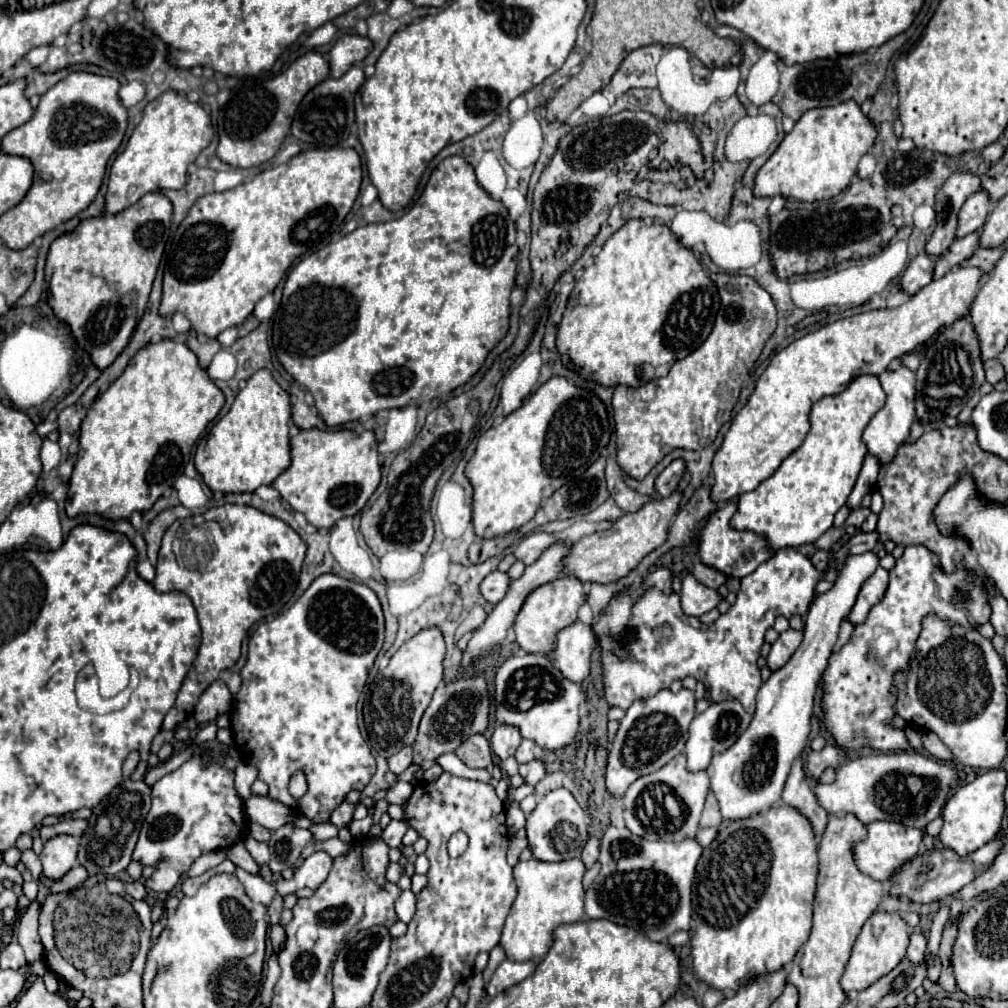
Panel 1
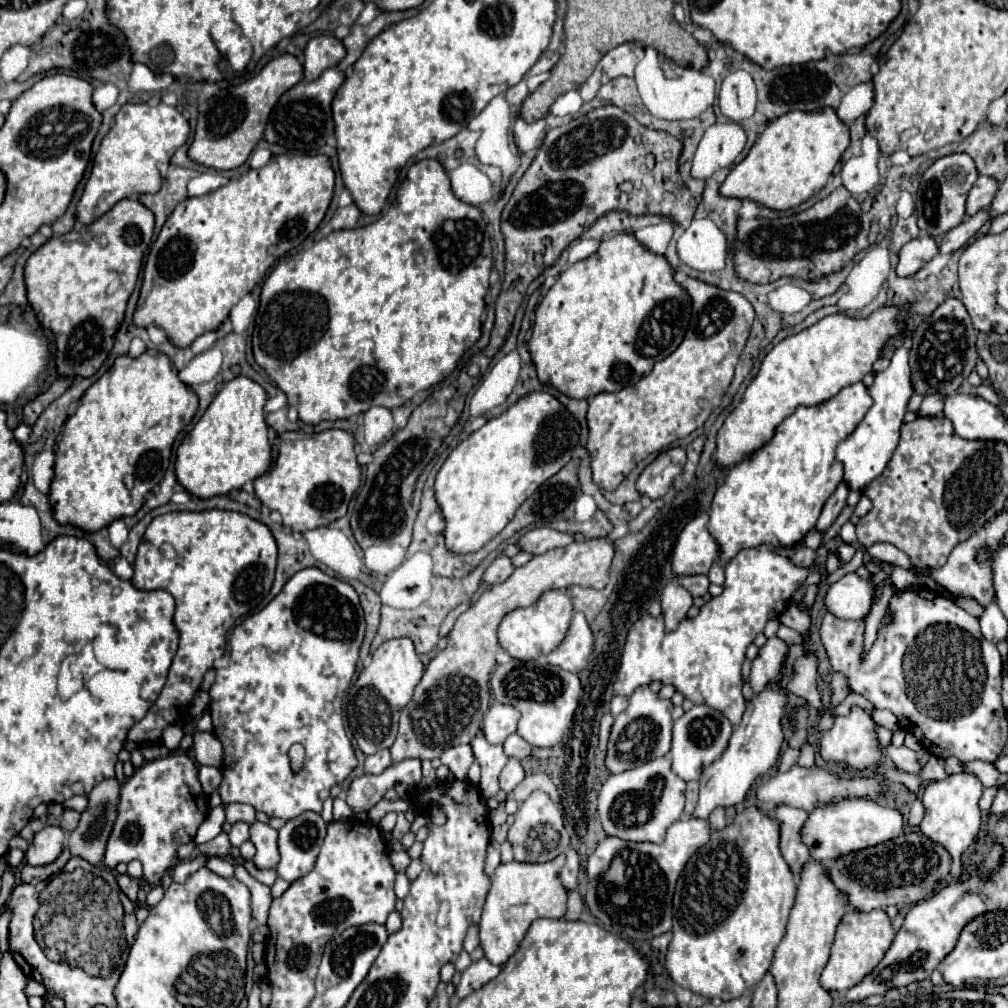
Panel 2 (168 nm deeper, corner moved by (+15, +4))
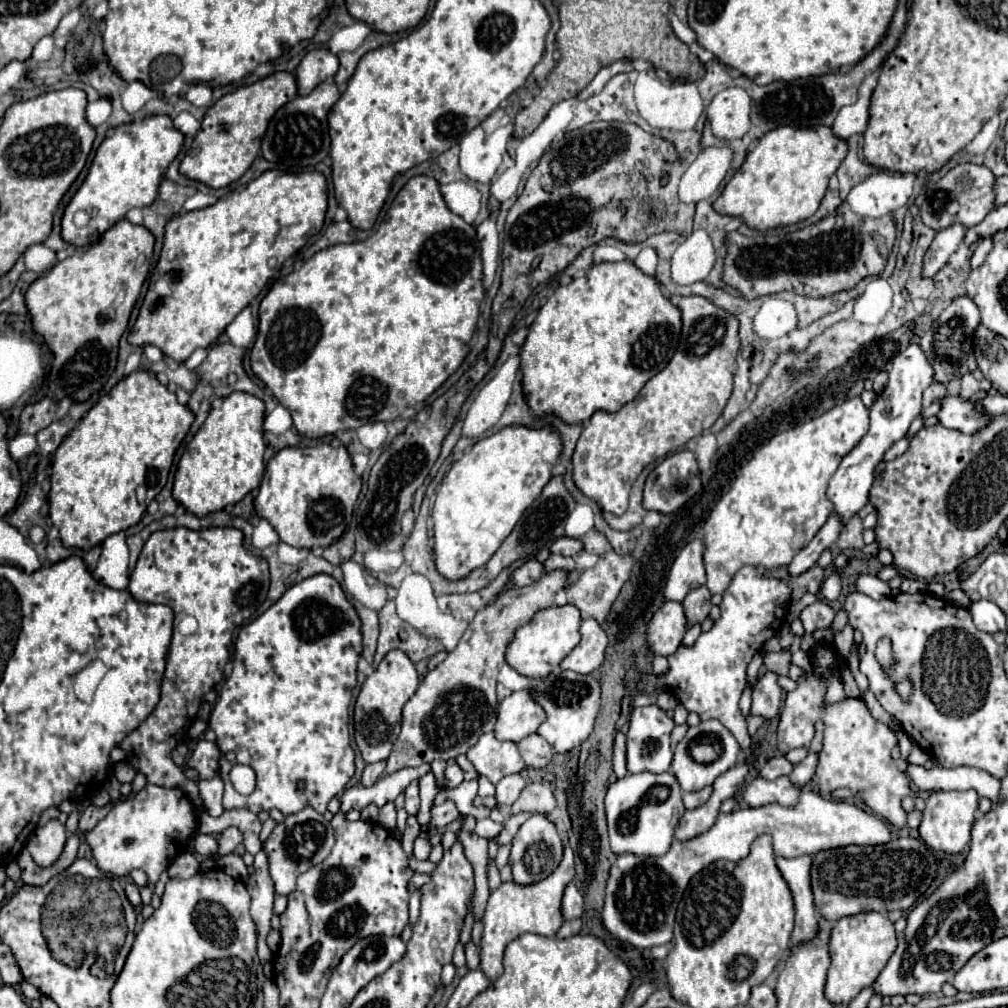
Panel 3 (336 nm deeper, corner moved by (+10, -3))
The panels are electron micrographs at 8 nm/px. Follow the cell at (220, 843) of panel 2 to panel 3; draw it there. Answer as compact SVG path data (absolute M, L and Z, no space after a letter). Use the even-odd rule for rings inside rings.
M196 835L196 853L200 853L202 857L210 857L216 855L216 851L218 851L218 843L214 835Z

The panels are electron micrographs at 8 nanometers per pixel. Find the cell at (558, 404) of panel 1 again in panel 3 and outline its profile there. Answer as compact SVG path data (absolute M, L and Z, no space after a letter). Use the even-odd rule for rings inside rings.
M512 425L480 439L452 465L432 507L434 565L442 577L450 581L464 579L470 571L490 561L526 507L550 481L550 471L560 451L560 437L550 427L528 429Z

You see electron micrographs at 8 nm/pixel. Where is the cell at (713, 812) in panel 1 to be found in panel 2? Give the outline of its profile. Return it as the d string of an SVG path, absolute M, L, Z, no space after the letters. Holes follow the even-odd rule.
M693 780L693 782L687 782L687 804L685 804L685 816L691 816L695 806L697 806L697 794L699 794L699 782Z

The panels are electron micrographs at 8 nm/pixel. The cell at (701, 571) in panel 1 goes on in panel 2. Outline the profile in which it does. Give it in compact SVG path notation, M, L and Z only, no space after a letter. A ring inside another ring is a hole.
M679 576L677 582L685 586L691 592L691 596L703 596L707 594L707 588L709 588L707 576Z

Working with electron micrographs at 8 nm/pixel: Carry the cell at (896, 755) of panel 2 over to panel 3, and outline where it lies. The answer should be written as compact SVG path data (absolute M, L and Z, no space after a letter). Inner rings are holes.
M908 765L906 775L922 791L974 789L980 797L988 797L992 803L996 803L1000 795L1000 779L976 767L956 767L956 769L934 767L928 771L918 765Z

